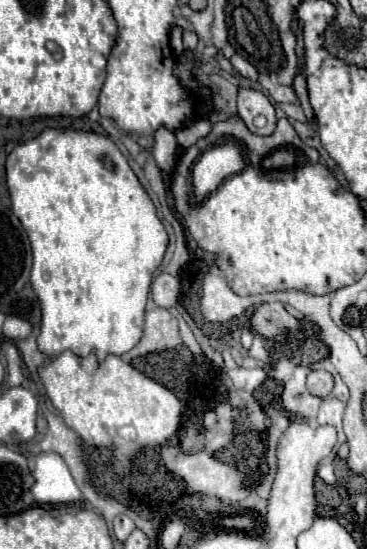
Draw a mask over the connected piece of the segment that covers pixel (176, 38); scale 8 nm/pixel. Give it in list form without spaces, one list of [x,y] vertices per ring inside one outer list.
[[[178,26],[172,28],[172,32],[170,32],[170,46],[172,46],[174,54],[178,54],[178,56],[184,52],[184,46],[182,46],[182,28],[178,28]]]

